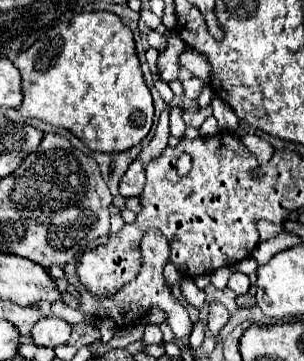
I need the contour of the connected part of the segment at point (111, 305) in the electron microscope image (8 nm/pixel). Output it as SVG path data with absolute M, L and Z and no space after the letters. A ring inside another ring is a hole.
M159 229L148 230L140 243L141 254L143 254L143 263L141 263L141 271L139 275L127 283L121 291L117 291L115 295L107 297L107 299L93 299L91 293L89 293L77 279L75 275L75 267L77 267L77 261L79 257L75 257L73 261L69 261L63 271L65 271L65 279L69 285L73 285L76 288L77 293L81 294L79 297L79 311L85 313L85 315L91 315L91 317L103 317L103 319L113 319L117 327L125 327L129 323L135 323L139 317L143 317L151 307L157 307L161 311L165 311L165 323L171 327L173 335L177 339L183 339L183 337L189 337L191 335L191 319L189 319L189 313L185 311L185 307L171 295L171 287L167 285L165 277L163 277L163 267L165 263L169 261L169 243L165 239L165 235L159 231Z

